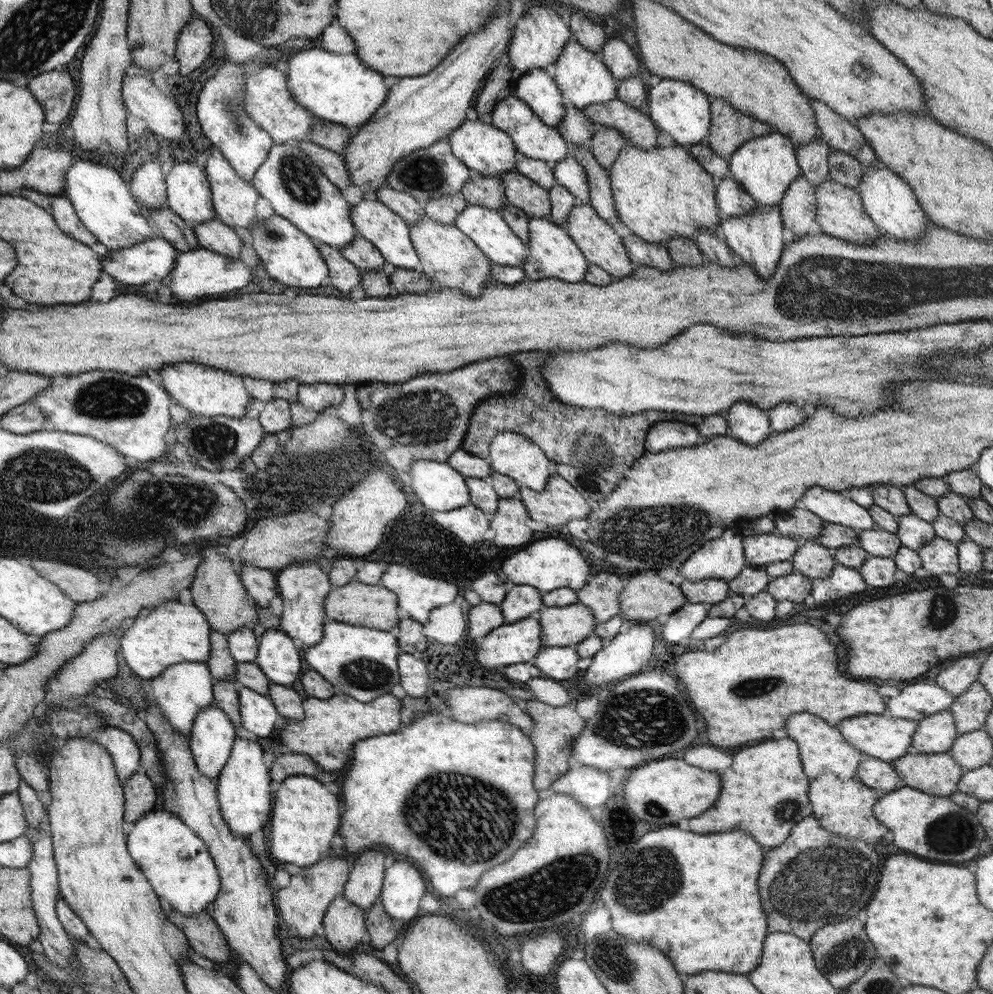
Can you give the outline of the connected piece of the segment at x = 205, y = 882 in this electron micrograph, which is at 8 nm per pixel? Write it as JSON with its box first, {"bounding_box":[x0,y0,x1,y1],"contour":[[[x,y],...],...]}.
{"bounding_box":[129,809,221,916],"contour":[[[152,809],[136,820],[129,834],[129,849],[157,896],[186,916],[204,913],[206,904],[216,900],[221,892],[220,870],[212,862],[208,845],[171,812]]]}

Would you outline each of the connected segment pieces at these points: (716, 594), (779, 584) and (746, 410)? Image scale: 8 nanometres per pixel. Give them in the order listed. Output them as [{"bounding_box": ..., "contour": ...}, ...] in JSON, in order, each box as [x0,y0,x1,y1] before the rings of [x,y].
[{"bounding_box":[679,578,730,606],"contour":[[[718,578],[696,580],[694,582],[692,582],[691,580],[685,580],[682,581],[679,587],[681,588],[681,591],[685,593],[685,596],[690,602],[696,604],[702,603],[707,606],[722,602],[730,593],[729,584],[727,583],[727,581]]]},{"bounding_box":[766,572,811,602],"contour":[[[798,572],[772,578],[766,587],[778,602],[790,600],[802,602],[806,596],[811,594],[811,579]]]},{"bounding_box":[725,402,774,446],"contour":[[[744,402],[734,404],[734,412],[728,412],[725,419],[730,428],[728,435],[750,446],[762,443],[774,431],[767,412]]]}]

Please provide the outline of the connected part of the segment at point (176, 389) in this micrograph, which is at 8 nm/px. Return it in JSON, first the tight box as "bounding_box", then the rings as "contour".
{"bounding_box":[160,364,253,418],"contour":[[[174,364],[160,369],[164,388],[179,405],[189,410],[189,413],[198,416],[228,416],[244,418],[253,396],[245,387],[244,377],[232,376],[230,372],[220,372],[206,368],[202,364]]]}

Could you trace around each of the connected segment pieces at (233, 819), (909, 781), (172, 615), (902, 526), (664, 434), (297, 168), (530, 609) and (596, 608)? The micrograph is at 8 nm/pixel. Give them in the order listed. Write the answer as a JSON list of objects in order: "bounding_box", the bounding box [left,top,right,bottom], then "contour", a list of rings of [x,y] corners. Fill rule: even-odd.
[{"bounding_box":[217,737,272,838],"contour":[[[237,737],[233,744],[229,762],[217,776],[217,796],[220,798],[221,812],[229,827],[239,837],[249,838],[252,832],[266,829],[272,818],[272,799],[268,766],[264,764],[262,746],[252,740]]]},{"bounding_box":[891,753,963,796],"contour":[[[946,753],[902,756],[891,765],[905,786],[932,796],[950,796],[957,791],[963,768]]]},{"bounding_box":[119,600,212,680],"contour":[[[179,600],[166,601],[129,621],[120,638],[119,651],[126,664],[132,672],[138,674],[140,680],[154,680],[173,664],[205,663],[212,651],[212,626],[196,605],[183,604]]]},{"bounding_box":[896,512,937,550],"contour":[[[912,512],[908,516],[900,516],[898,524],[896,534],[901,540],[901,546],[910,550],[918,550],[937,537],[932,523],[918,518]]]},{"bounding_box":[645,424,706,452],"contour":[[[656,424],[649,428],[649,434],[645,438],[645,452],[664,452],[673,448],[690,448],[700,446],[706,441],[694,426],[688,424]]]},{"bounding_box":[250,142,385,272],"contour":[[[276,142],[269,158],[258,168],[250,183],[270,201],[278,216],[293,221],[315,242],[339,249],[346,260],[357,265],[362,272],[382,270],[385,262],[382,253],[361,236],[354,240],[356,228],[350,220],[350,204],[342,198],[342,192],[297,144]]]},{"bounding_box":[499,586,544,623],"contour":[[[516,586],[507,593],[499,604],[506,623],[537,617],[544,603],[544,594],[540,589],[530,586]]]},{"bounding_box":[576,572,625,623],"contour":[[[600,572],[592,577],[585,587],[576,591],[580,603],[589,605],[597,623],[604,623],[622,614],[618,595],[625,587],[624,580],[617,572]]]}]

